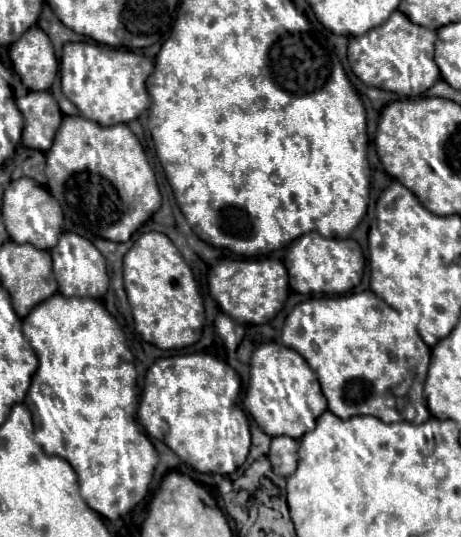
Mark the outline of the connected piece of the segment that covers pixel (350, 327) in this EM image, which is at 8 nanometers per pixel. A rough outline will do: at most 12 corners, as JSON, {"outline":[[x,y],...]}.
{"outline":[[372,291],[312,297],[280,341],[340,419],[429,419],[430,347]]}

